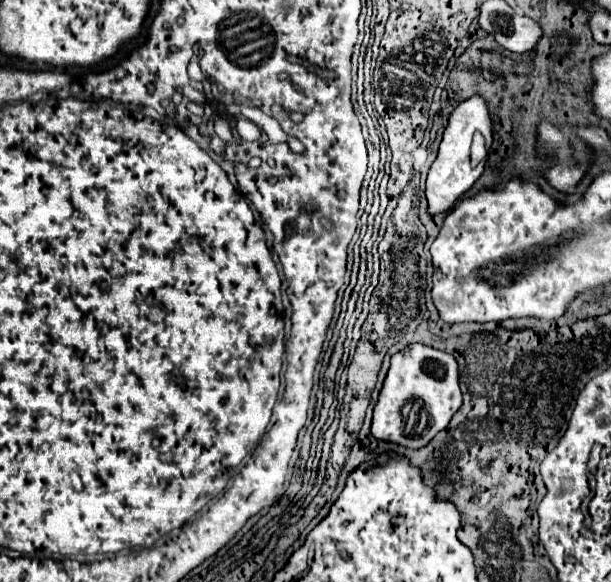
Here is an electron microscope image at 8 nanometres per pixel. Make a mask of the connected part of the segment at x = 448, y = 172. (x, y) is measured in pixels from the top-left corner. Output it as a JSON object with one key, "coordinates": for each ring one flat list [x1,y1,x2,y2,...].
{"coordinates":[[473,95,469,99,465,99,463,103,459,103,451,117,449,117,449,127,443,133,443,141,439,145,439,153,435,163,429,169,427,175,427,201,429,201,429,213,443,213,447,209,451,209,457,199,461,199,471,187,473,183,479,179,479,175,483,173,485,161,481,161,477,167,471,165,471,157,469,157,469,147,471,147,471,137,475,131,481,131,485,135,487,145,491,147,493,137,491,137,491,117,489,117,489,105,481,95]]}

